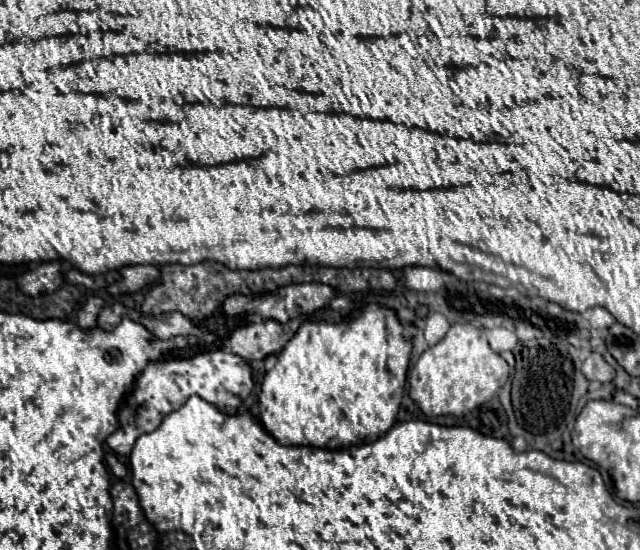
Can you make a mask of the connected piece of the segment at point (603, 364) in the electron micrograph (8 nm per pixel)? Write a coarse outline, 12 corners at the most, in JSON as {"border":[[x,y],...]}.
{"border":[[596,352],[584,364],[586,380],[610,384],[614,368]]}

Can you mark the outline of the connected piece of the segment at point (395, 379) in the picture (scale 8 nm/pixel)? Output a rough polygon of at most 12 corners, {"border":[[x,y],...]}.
{"border":[[380,304],[304,322],[264,376],[278,444],[396,422],[412,344]]}

